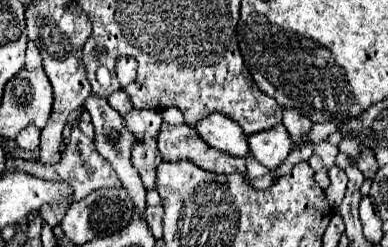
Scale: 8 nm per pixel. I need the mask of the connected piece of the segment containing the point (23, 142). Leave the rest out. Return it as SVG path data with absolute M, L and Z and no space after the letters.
M26 127L16 137L16 145L24 151L34 151L38 143L40 143L40 131L36 131L36 127Z

